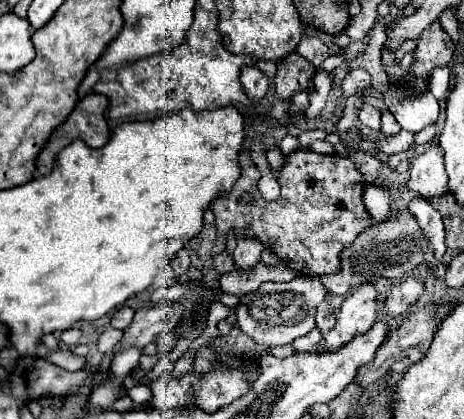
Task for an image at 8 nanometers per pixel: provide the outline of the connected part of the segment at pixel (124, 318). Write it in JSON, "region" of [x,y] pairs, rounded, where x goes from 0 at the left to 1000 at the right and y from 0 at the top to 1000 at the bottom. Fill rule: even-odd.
{"region":[[[278,730],[256,735],[256,740],[244,749],[244,759],[239,759],[239,778],[244,778],[244,783],[256,783],[256,788],[269,788],[269,783],[282,773],[287,749],[291,749],[291,745],[287,745]]]}

